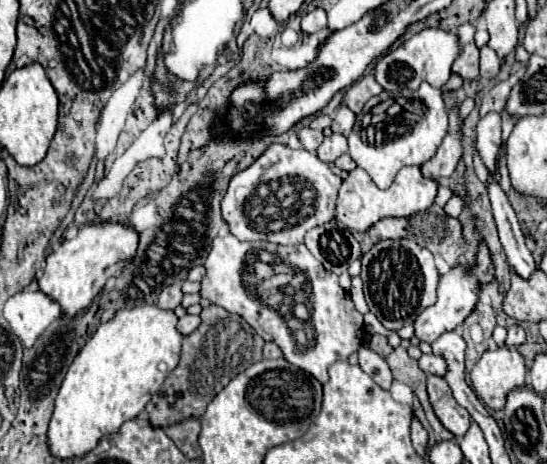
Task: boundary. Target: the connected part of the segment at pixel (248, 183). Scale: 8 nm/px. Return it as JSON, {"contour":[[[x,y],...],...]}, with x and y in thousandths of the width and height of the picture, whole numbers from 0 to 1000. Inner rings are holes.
{"contour":[[[499,308],[452,364],[422,381],[419,407],[404,433],[404,459],[419,498],[437,519],[547,528],[565,494],[609,476],[620,403],[623,381],[616,381],[580,330],[561,321],[539,325],[525,313]],[[477,351],[495,351],[481,377]]]}

